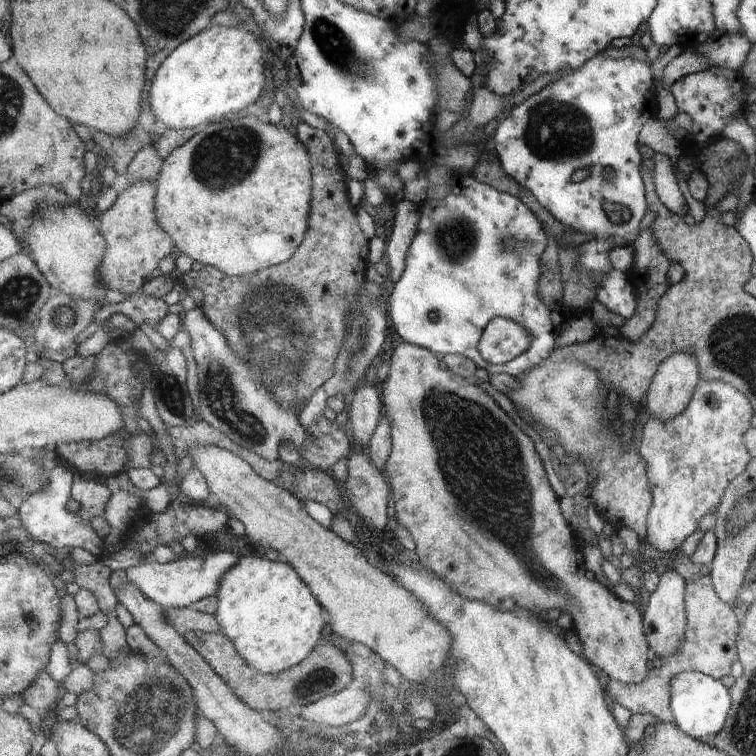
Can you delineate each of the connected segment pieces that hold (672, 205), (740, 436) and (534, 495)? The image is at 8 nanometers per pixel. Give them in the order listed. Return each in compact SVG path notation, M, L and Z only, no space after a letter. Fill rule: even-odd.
M656 153L653 162L652 180L660 202L672 213L686 216L689 212L689 206L678 186L671 159Z
M699 378L688 408L680 416L664 422L650 416L644 425L639 454L646 464L646 476L652 488L652 508L647 518L648 534L645 538L654 548L672 554L689 535L700 528L700 520L708 512L716 512L728 484L750 464L751 457L744 443L744 434L751 428L754 413L748 398L730 384L720 380L704 382Z
M405 340L397 341L391 354L391 371L388 374L388 379L383 383L385 413L392 420L394 444L394 451L392 452L392 458L388 460L386 474L389 478L389 484L392 486L397 519L412 532L417 543L417 555L420 558L420 564L430 568L430 570L434 570L438 576L442 576L450 586L454 586L454 590L458 594L462 594L466 598L472 598L472 600L490 602L498 610L528 608L528 610L538 612L540 615L546 614L550 610L554 610L554 608L558 608L562 613L568 612L570 618L572 618L572 628L575 629L578 640L583 646L582 657L586 658L588 662L592 662L592 666L602 670L603 675L607 678L615 679L617 682L622 682L622 684L640 684L648 676L648 672L652 667L650 649L646 636L644 636L641 611L634 604L622 601L600 582L590 580L586 576L586 568L584 568L584 562L582 562L582 550L580 550L580 546L574 540L572 528L568 526L568 522L564 520L564 516L560 512L558 494L554 492L554 488L550 484L546 466L544 466L544 462L540 458L538 450L536 450L534 440L514 422L514 418L484 388L477 386L476 382L471 383L468 379L454 374L449 368L442 368L442 364L440 364L442 359L443 357L430 349L414 345Z

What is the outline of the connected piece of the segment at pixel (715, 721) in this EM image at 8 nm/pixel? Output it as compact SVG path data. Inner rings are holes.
M700 672L676 674L670 680L670 707L674 723L691 738L707 739L718 734L726 724L731 706L729 689L721 680L715 680Z

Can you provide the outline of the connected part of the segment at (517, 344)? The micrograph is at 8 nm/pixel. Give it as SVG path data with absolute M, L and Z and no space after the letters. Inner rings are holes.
M497 317L486 328L481 352L494 365L507 365L528 352L532 342L534 336L522 326L522 322Z

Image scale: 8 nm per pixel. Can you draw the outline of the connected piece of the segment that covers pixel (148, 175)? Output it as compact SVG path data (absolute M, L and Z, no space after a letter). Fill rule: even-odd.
M154 144L144 148L130 166L128 175L131 185L159 181L166 161L166 158L160 156L160 152Z

